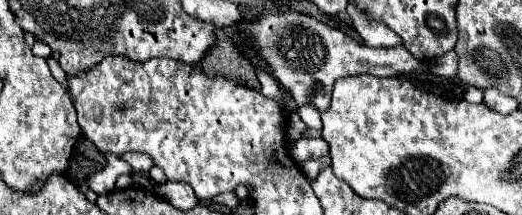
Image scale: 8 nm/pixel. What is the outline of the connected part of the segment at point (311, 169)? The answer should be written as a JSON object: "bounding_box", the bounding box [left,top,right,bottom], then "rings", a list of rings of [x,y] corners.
{"bounding_box":[300,155,331,182],"rings":[[[326,155],[318,159],[308,160],[304,162],[304,164],[300,164],[300,172],[302,172],[302,176],[304,176],[308,182],[312,182],[312,180],[320,174],[320,170],[326,168],[326,166],[330,166],[330,164],[331,158],[329,155]]]}

